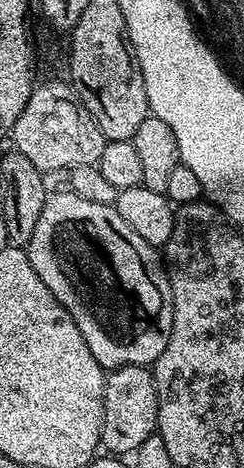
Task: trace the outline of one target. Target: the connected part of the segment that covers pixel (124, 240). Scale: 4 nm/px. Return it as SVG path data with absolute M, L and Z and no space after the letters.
M56 191L47 198L36 229L25 248L32 261L32 269L40 273L40 281L52 289L52 297L68 309L72 321L80 329L92 357L103 369L136 365L153 365L164 353L172 333L172 289L170 277L159 248L148 245L144 237L128 226L120 217L117 206L88 201L71 191Z

